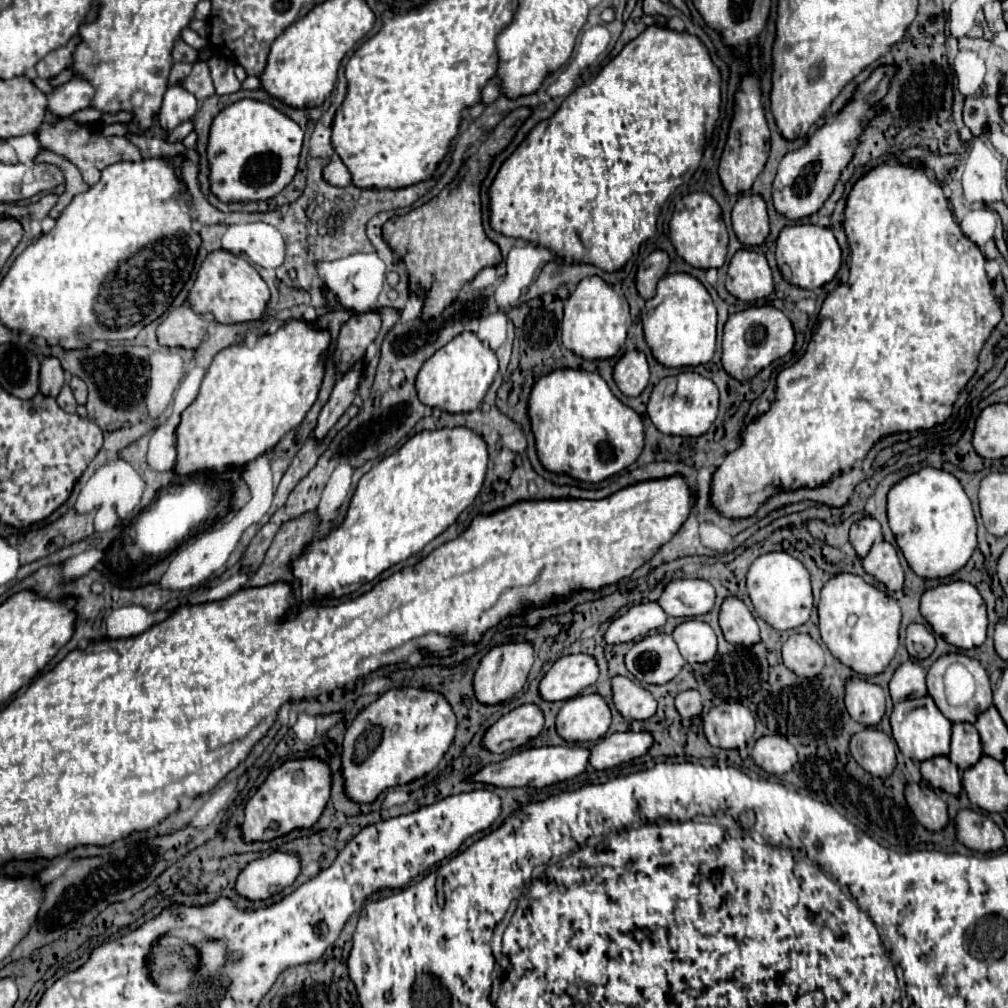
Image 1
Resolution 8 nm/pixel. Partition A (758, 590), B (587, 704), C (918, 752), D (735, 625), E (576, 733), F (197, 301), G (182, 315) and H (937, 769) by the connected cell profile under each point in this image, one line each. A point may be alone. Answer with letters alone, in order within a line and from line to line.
A
B E
C
D
F
G
H

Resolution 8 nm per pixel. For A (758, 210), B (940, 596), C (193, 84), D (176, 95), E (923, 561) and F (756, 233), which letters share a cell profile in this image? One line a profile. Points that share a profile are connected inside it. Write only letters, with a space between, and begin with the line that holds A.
A F
B
C
D
E

